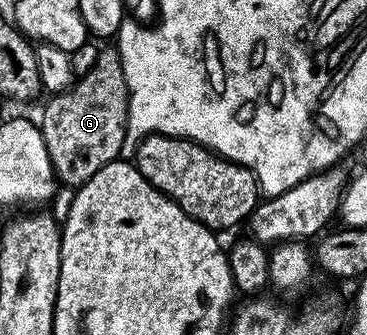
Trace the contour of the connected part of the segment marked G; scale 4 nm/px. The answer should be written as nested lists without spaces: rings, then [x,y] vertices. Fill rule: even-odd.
[[[114,46],[100,48],[95,67],[89,73],[82,74],[73,86],[62,93],[54,94],[47,100],[39,126],[49,153],[56,180],[71,187],[80,188],[92,175],[108,162],[120,158],[123,139],[126,137],[125,123],[129,111],[129,88],[123,75],[121,57]]]

